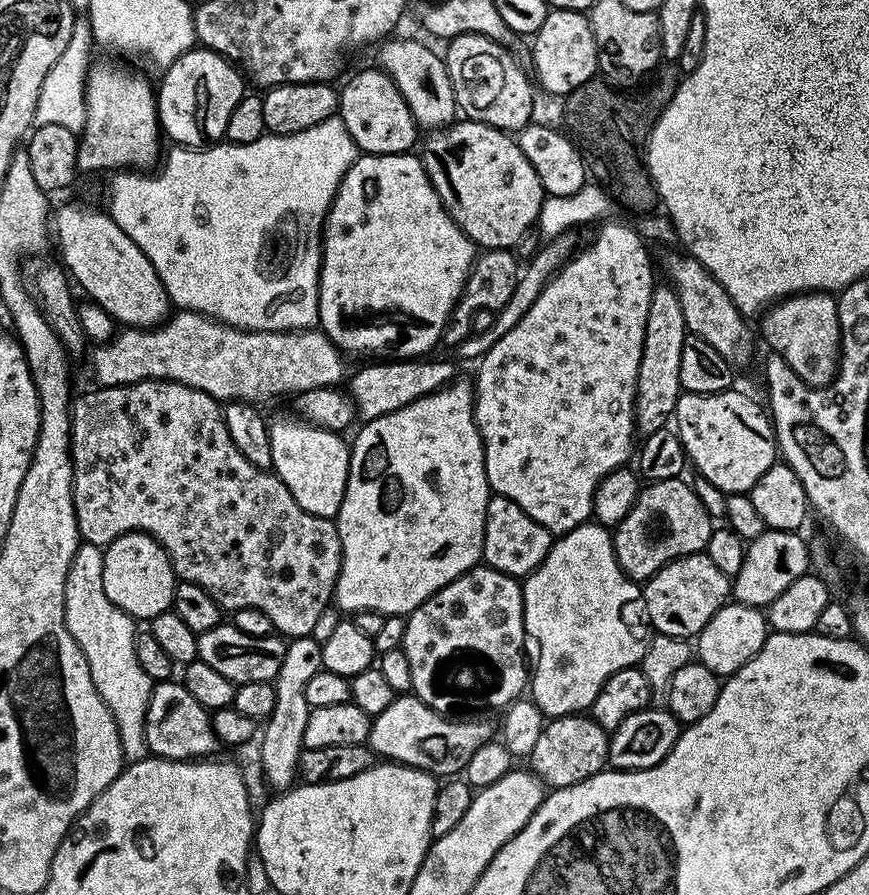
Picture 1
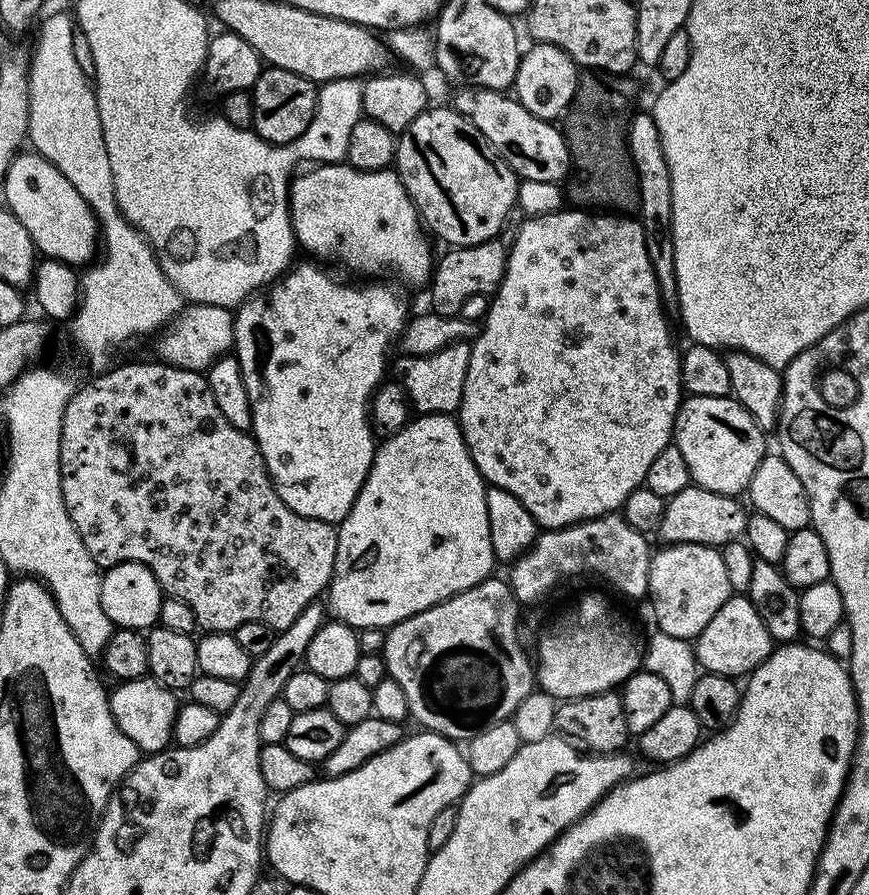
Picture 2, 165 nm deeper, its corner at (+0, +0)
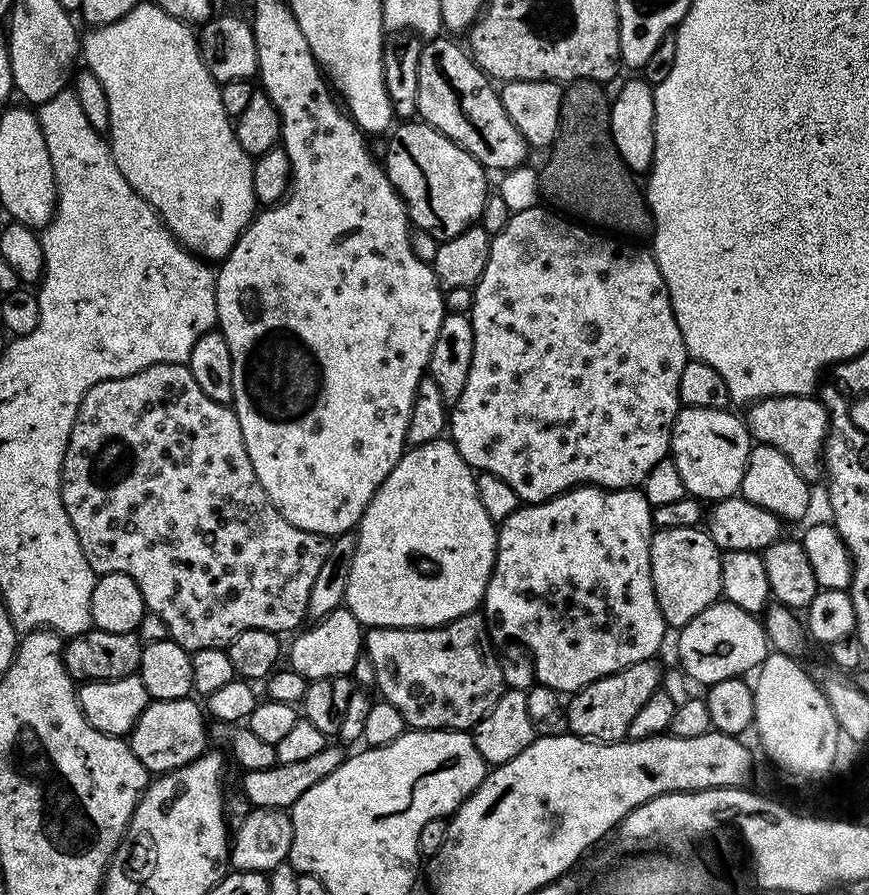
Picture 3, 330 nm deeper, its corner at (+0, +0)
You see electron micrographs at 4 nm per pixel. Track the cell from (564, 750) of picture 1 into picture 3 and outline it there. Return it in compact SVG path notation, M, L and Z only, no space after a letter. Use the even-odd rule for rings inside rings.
M659 659L643 660L609 676L590 682L590 686L579 688L566 700L568 732L583 740L596 740L599 744L614 744L625 739L630 722L642 710L650 694L661 691L665 669L660 668Z

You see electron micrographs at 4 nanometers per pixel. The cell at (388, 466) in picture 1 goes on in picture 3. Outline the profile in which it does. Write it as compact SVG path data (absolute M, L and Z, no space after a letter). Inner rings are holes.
M441 438L434 442L426 442L426 446L408 448L403 458L394 466L394 470L386 474L386 482L378 486L374 498L366 506L359 525L355 529L354 566L350 566L350 586L346 586L344 603L352 611L354 618L358 618L361 625L368 628L437 628L443 624L449 624L451 620L457 620L477 611L483 605L486 586L490 582L490 574L496 561L497 531L497 521L492 520L490 514L486 514L486 509L478 498L474 469L464 461L462 454L458 454L451 439Z

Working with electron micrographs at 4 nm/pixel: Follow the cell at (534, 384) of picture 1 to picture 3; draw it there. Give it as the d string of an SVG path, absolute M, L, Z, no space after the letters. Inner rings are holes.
M543 207L511 213L506 226L492 237L490 262L486 262L486 270L482 270L482 278L476 283L473 294L470 319L474 330L474 358L470 358L470 375L466 377L462 398L450 408L450 439L458 454L462 454L464 461L476 472L498 474L524 504L541 504L581 486L610 489L643 485L646 474L669 455L672 423L682 407L678 378L682 378L682 366L690 359L655 255L635 248L632 245L635 243L601 234L583 223L565 218L559 211Z

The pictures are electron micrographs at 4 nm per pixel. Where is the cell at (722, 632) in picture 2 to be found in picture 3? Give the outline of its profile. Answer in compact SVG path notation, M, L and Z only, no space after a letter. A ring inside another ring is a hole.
M727 602L711 604L698 618L679 629L680 641L676 652L680 655L679 667L689 681L711 686L726 678L743 677L751 673L770 654L770 645L763 623L753 613ZM752 668L752 669L751 669Z

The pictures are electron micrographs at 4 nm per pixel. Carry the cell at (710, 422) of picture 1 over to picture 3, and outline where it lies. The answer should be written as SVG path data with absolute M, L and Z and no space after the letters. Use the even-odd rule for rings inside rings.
M681 407L672 423L670 459L678 466L678 474L682 474L685 493L701 502L725 500L739 493L753 447L747 423L741 417L739 420L732 410Z

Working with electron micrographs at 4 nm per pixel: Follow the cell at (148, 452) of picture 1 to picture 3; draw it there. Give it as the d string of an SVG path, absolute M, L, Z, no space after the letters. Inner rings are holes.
M187 364L146 366L146 370L138 370L138 374L98 382L93 386L86 398L82 398L82 406L78 406L76 421L68 439L60 471L60 497L62 506L66 506L70 526L74 526L74 534L78 534L82 554L86 554L86 562L90 562L97 577L126 574L134 578L138 590L142 590L145 609L158 614L158 618L166 622L169 637L190 653L207 648L227 649L228 644L234 642L234 638L238 638L238 634L245 630L292 634L308 620L310 590L320 573L322 562L326 562L329 537L302 530L286 522L286 518L278 514L274 502L270 502L266 490L262 490L258 474L254 474L254 466L250 462L250 454L246 454L246 442L242 438L242 426L236 417L235 408L214 402L214 398L202 394Z

